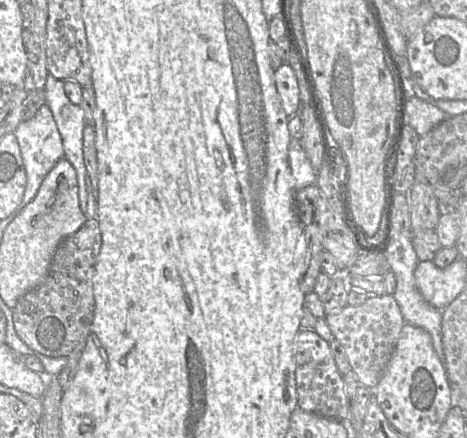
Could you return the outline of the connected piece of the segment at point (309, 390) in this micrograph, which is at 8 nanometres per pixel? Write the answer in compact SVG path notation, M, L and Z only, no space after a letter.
M300 329L295 339L295 380L298 408L330 419L350 417L350 400L329 343L315 330Z

